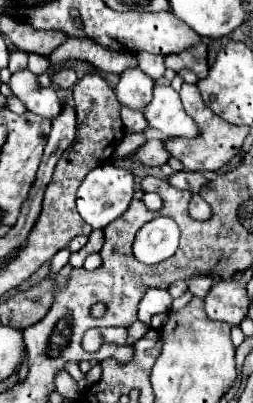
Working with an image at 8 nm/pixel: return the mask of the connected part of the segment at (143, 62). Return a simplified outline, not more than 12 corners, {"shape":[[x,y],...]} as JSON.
{"shape":[[136,51],[138,67],[154,81],[166,71],[164,55]]}

